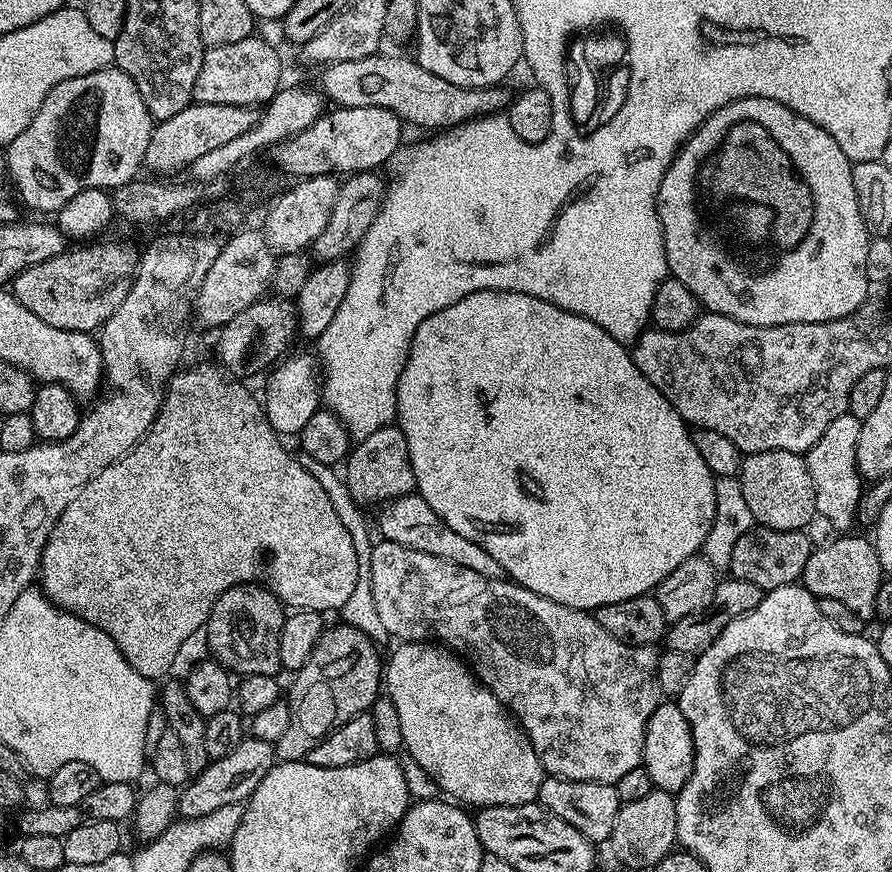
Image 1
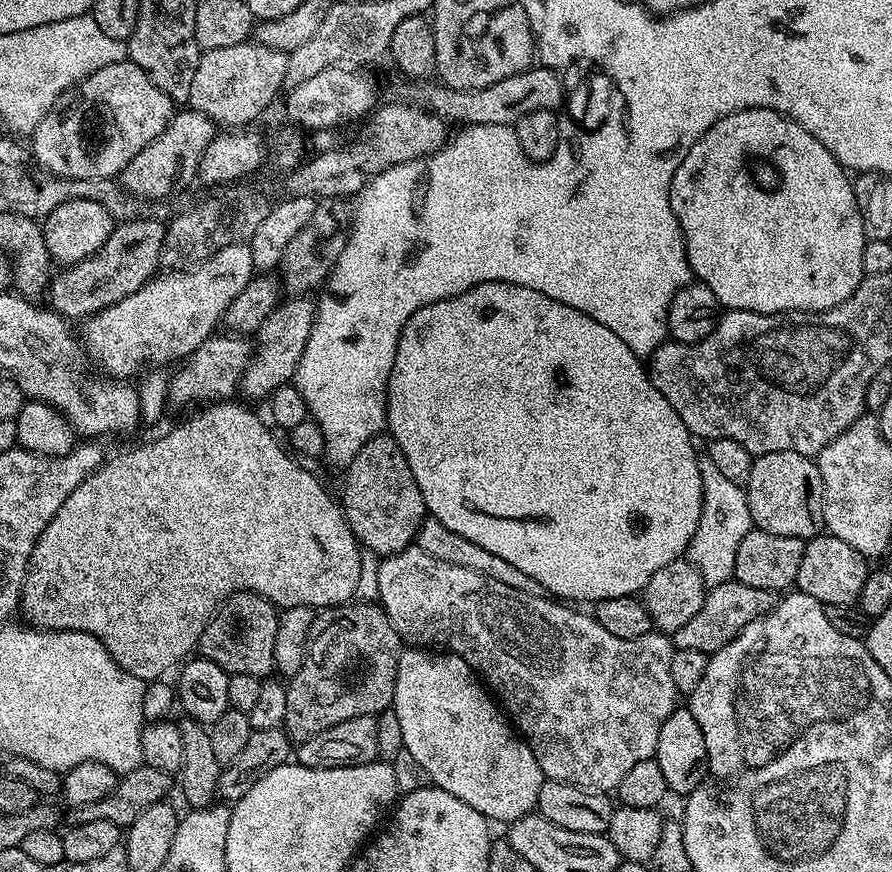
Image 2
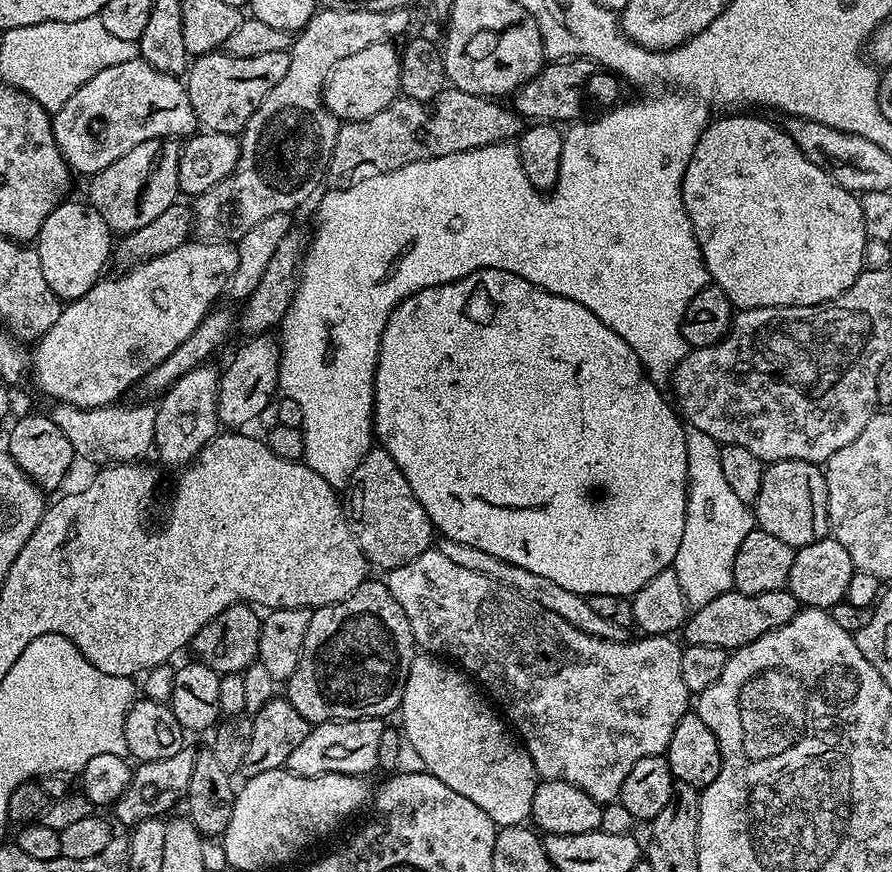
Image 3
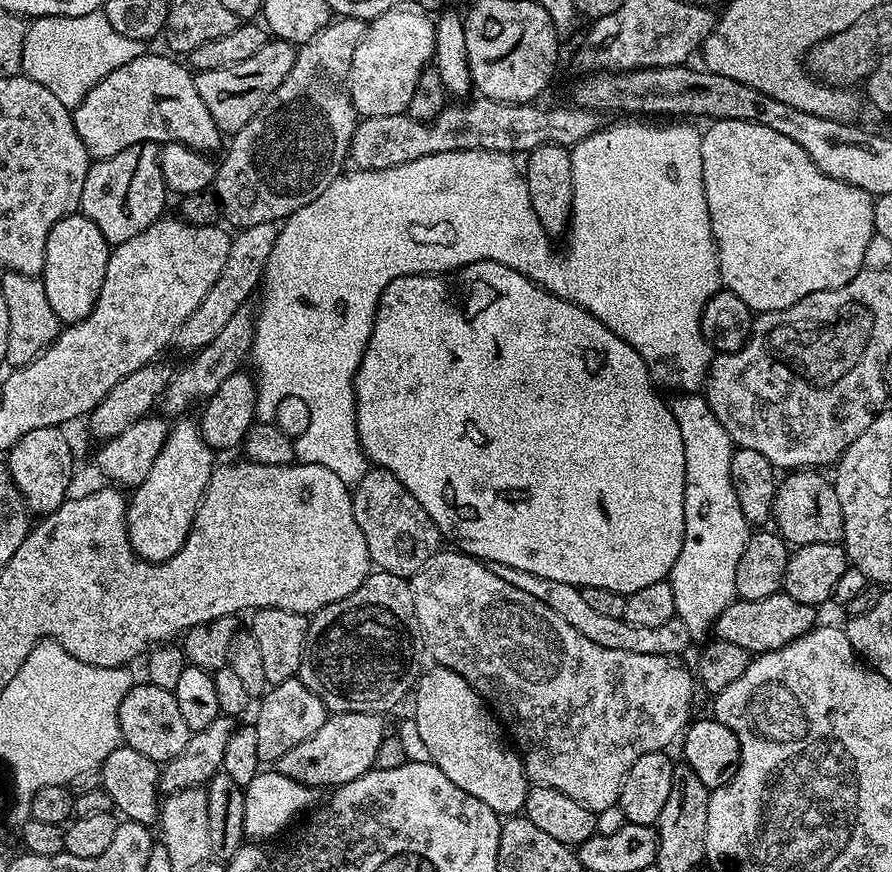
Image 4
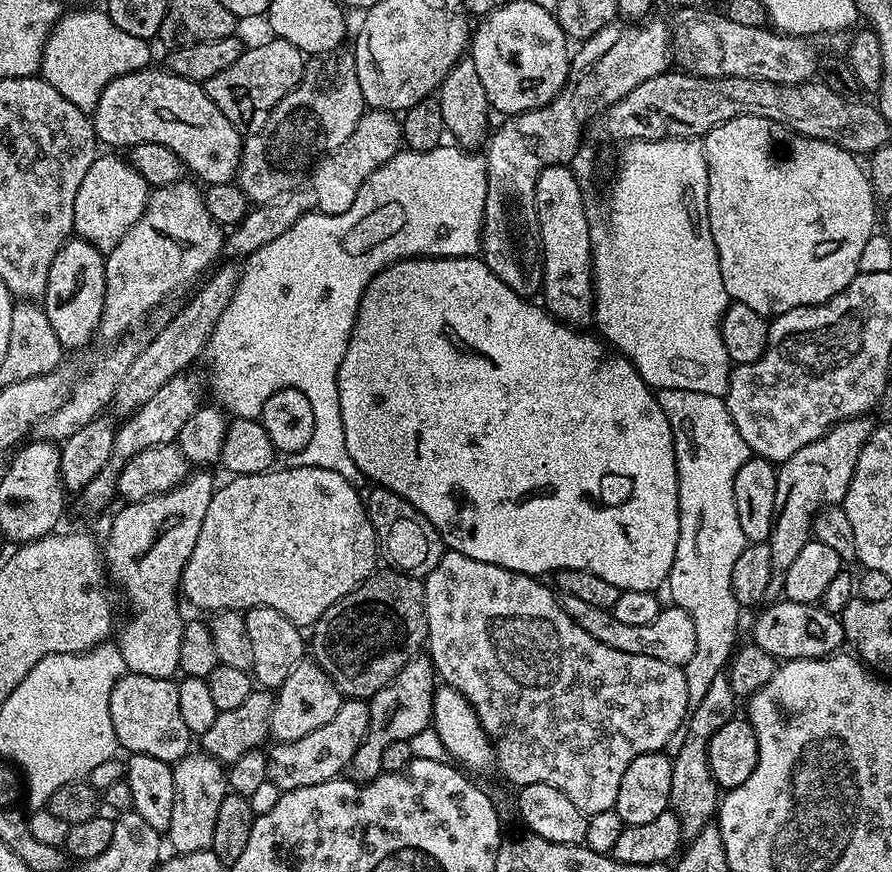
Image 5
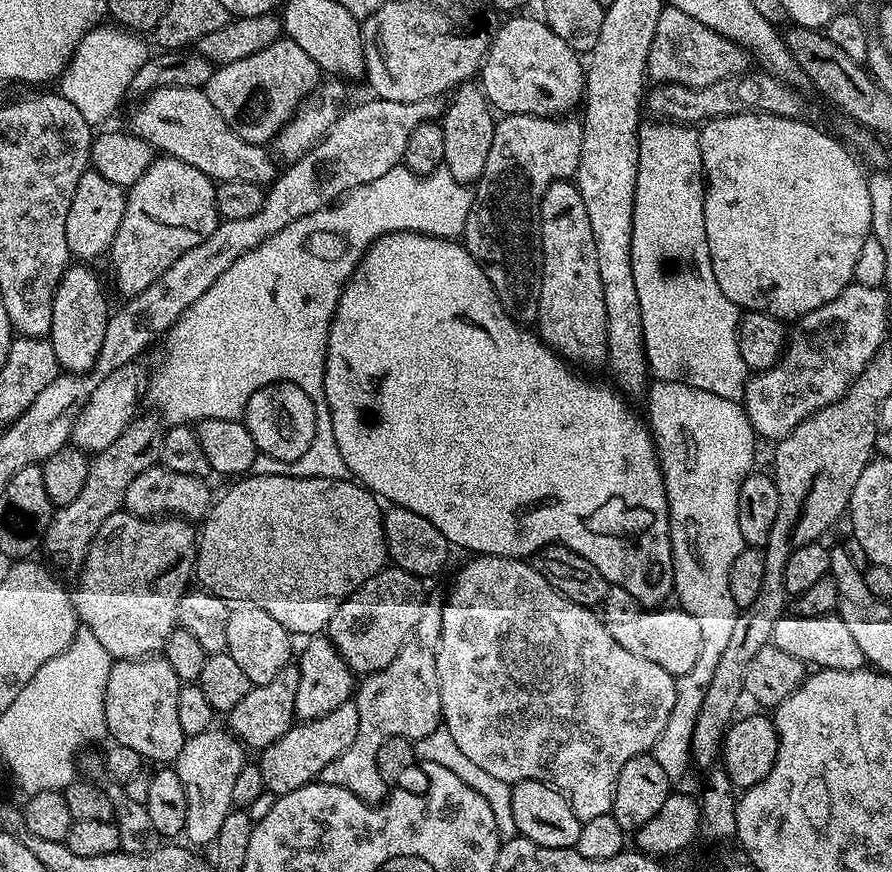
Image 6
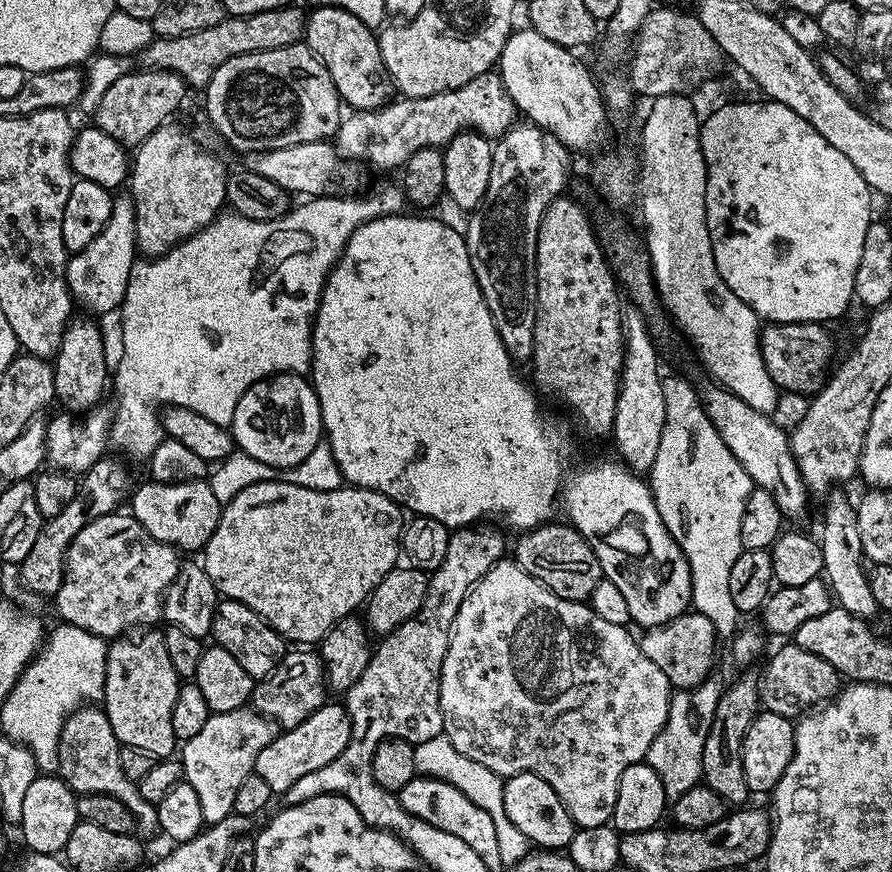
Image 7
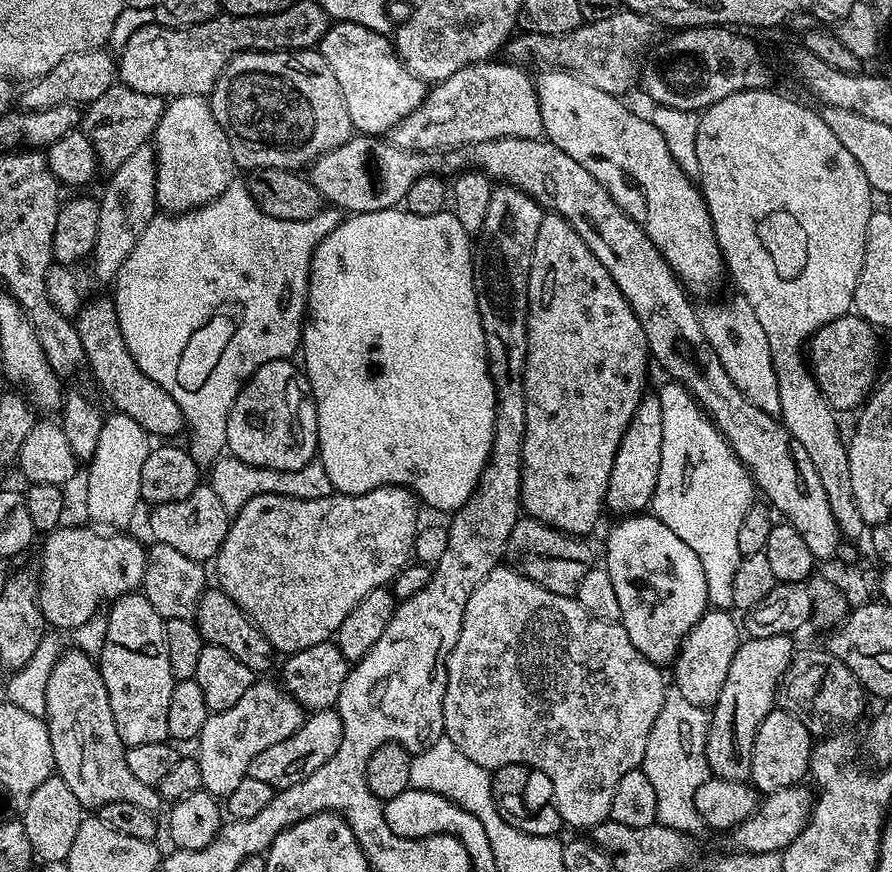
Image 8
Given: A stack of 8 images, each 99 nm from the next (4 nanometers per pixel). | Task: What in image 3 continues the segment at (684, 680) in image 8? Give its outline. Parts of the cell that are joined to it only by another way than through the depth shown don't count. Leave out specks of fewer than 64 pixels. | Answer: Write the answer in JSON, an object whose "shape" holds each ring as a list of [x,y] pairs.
{"shape":[[[441,539],[438,550],[442,554],[446,554],[446,558],[450,558],[450,562],[463,566],[466,570],[478,570],[478,574],[486,574],[486,578],[494,578],[498,582],[518,590],[526,598],[538,602],[538,606],[546,606],[546,610],[558,614],[558,618],[566,618],[566,622],[570,622],[570,626],[574,626],[594,638],[602,638],[603,640],[629,639],[629,629],[614,626],[614,622],[609,622],[606,618],[598,615],[588,605],[587,596],[574,594],[574,590],[565,590],[564,587],[550,582],[550,578],[542,578],[539,574],[533,574],[531,570],[522,570],[522,566],[514,566],[514,562],[502,562],[502,558],[494,558],[494,554],[486,554],[486,550],[474,550],[474,546],[466,546],[466,542]]]}

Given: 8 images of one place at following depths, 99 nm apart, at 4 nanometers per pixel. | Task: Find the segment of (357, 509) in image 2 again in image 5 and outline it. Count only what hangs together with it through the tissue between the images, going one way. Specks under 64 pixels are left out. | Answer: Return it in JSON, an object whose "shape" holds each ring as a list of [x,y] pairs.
{"shape":[[[379,486],[371,490],[373,492],[367,493],[366,496],[366,507],[370,526],[374,526],[376,543],[383,559],[385,556],[395,571],[406,572],[409,576],[417,578],[428,576],[430,570],[438,566],[446,551],[446,545],[441,540],[438,530],[434,530],[432,523],[418,510],[414,510],[414,506],[406,502],[406,498]]]}

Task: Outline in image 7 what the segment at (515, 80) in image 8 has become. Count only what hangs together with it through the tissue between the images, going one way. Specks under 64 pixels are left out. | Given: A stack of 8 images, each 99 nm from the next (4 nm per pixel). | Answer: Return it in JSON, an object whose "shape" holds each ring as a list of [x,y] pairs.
{"shape":[[[495,71],[478,74],[478,78],[472,78],[464,86],[452,88],[442,94],[432,94],[427,95],[426,98],[416,99],[403,97],[395,100],[370,111],[351,111],[348,114],[350,116],[345,115],[341,119],[336,135],[336,148],[341,157],[353,162],[363,162],[365,165],[366,163],[373,164],[376,168],[399,169],[410,158],[410,154],[414,154],[414,150],[445,147],[462,131],[480,132],[489,138],[499,138],[518,120],[517,106]]]}

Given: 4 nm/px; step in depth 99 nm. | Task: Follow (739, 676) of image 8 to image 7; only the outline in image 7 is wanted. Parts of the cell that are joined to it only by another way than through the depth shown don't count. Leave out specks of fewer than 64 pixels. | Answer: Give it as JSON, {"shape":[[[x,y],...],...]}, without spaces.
{"shape":[[[744,674],[741,680],[725,687],[720,693],[718,710],[714,710],[714,722],[710,722],[710,734],[706,734],[706,746],[702,750],[702,780],[714,794],[718,794],[725,805],[744,806],[749,803],[750,793],[746,786],[746,773],[742,771],[742,742],[746,738],[746,730],[750,730],[750,722],[754,722],[757,712],[761,711],[760,682],[755,675]]]}

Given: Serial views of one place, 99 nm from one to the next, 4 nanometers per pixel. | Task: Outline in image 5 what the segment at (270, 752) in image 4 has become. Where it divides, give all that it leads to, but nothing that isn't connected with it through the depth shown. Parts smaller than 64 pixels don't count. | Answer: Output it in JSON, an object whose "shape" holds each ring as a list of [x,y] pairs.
{"shape":[[[311,658],[301,660],[294,670],[290,670],[290,678],[282,682],[282,686],[275,693],[272,706],[272,717],[268,719],[268,731],[273,741],[285,744],[303,738],[318,726],[326,726],[334,714],[338,714],[342,697],[336,683],[316,665]]]}

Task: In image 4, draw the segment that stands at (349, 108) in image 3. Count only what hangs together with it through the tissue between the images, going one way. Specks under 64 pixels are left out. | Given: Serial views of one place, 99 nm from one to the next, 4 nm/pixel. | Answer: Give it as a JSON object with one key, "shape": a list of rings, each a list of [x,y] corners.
{"shape":[[[403,6],[394,7],[365,27],[348,75],[348,93],[357,117],[407,113],[418,78],[433,59],[435,50],[433,21],[427,20],[423,11],[411,11],[407,12]]]}

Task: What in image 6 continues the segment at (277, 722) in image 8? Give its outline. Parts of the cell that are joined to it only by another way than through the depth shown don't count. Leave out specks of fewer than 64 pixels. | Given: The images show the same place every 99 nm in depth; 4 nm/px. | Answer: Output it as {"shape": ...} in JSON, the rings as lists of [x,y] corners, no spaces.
{"shape":[[[213,726],[202,734],[187,737],[182,746],[182,754],[178,754],[174,762],[178,778],[182,778],[182,786],[186,786],[188,809],[183,835],[188,836],[189,845],[211,845],[218,838],[218,830],[222,830],[226,814],[234,808],[234,781],[238,778],[238,770],[242,770],[246,762],[246,749],[231,731],[221,728]]]}

